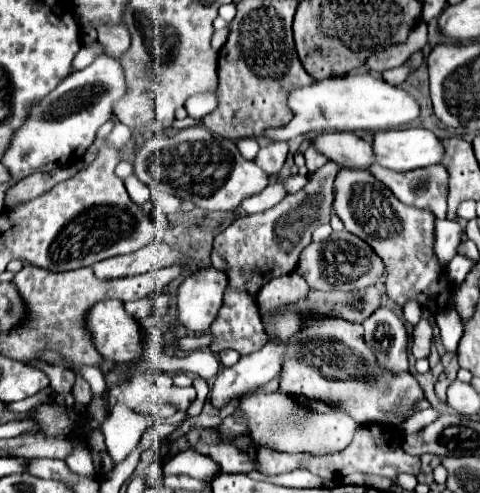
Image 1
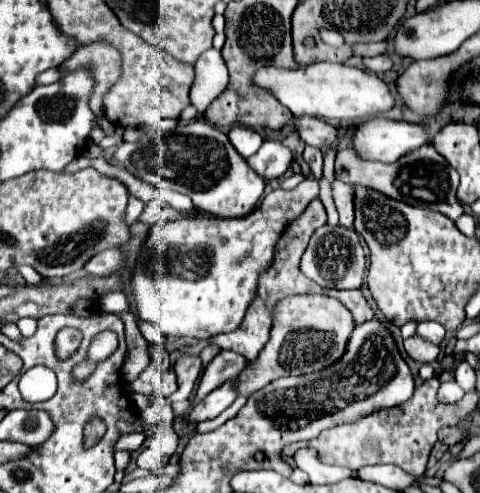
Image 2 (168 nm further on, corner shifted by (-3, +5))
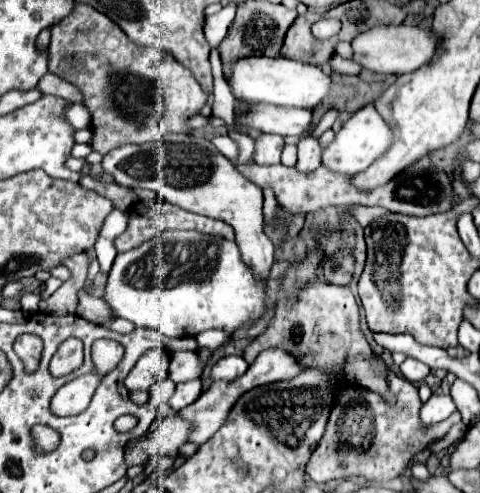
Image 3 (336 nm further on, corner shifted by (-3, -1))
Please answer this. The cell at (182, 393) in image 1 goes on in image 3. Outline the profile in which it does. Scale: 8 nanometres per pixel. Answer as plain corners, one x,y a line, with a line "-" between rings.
173,352
171,364
169,364
169,380
175,384
185,380
197,380
203,374
201,360
197,352

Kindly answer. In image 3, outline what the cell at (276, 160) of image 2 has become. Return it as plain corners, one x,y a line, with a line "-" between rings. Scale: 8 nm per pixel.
261,134
255,138
255,162
259,166
277,164
283,150
283,138
273,134

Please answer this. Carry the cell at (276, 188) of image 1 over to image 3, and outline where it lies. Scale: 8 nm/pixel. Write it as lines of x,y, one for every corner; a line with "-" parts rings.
311,134
303,136
297,144
299,148
299,162
297,162
297,170
299,172
313,172
317,166
321,166
321,146
319,140
315,140

